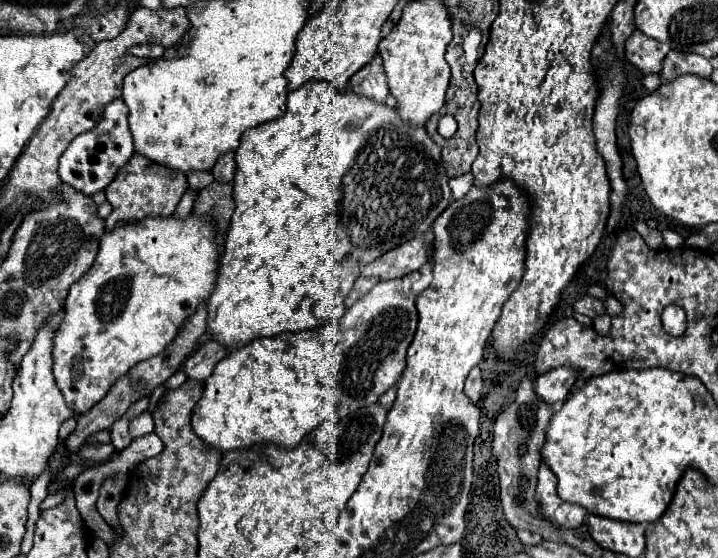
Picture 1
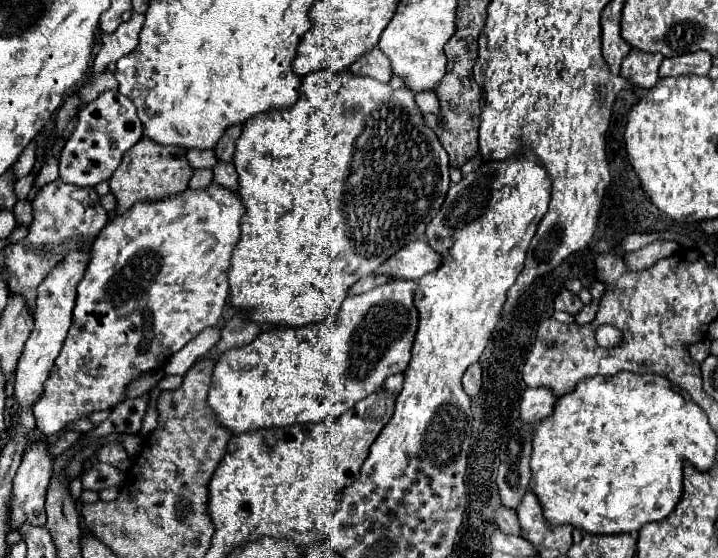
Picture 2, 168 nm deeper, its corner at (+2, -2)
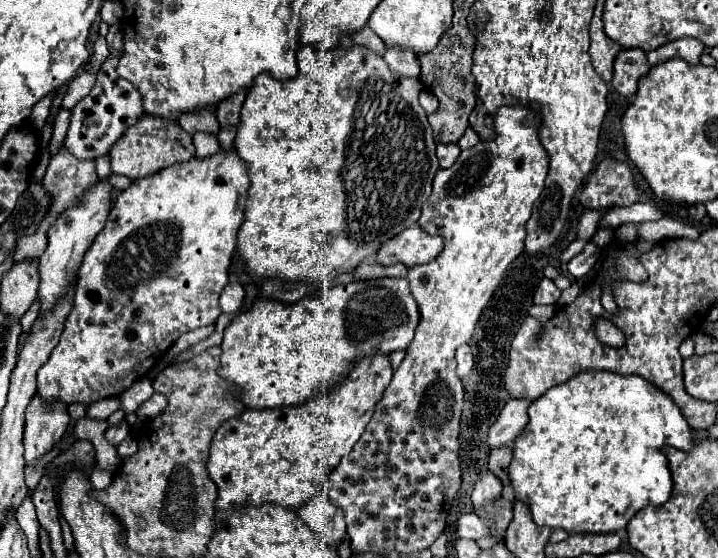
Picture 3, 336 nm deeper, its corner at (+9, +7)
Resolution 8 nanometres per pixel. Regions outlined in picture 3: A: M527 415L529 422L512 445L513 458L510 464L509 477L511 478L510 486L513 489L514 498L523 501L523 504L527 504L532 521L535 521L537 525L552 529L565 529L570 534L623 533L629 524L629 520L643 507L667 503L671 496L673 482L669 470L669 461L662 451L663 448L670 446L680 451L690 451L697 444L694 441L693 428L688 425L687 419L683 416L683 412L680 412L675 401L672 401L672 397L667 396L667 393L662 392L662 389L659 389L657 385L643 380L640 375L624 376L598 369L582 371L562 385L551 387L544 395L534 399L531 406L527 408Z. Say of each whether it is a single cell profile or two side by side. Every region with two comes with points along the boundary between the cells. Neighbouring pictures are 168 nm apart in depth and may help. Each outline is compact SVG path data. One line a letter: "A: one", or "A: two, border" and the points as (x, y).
A: one

